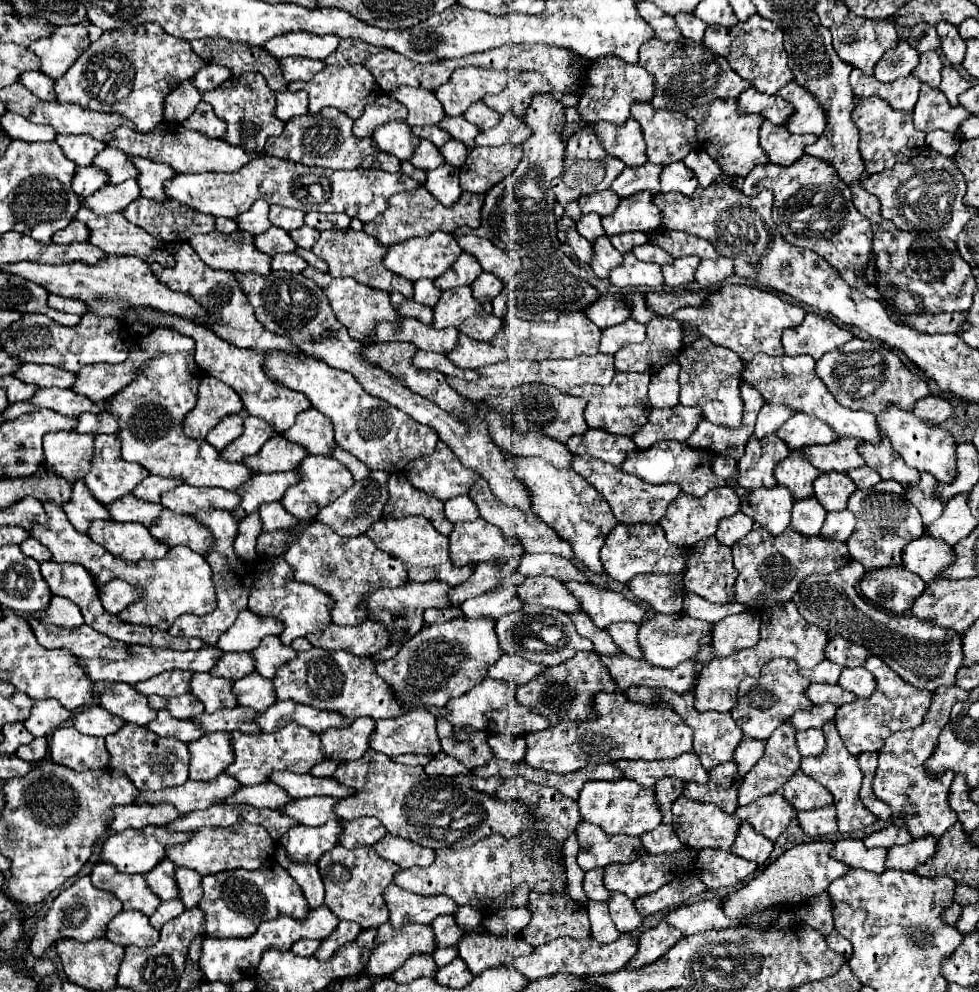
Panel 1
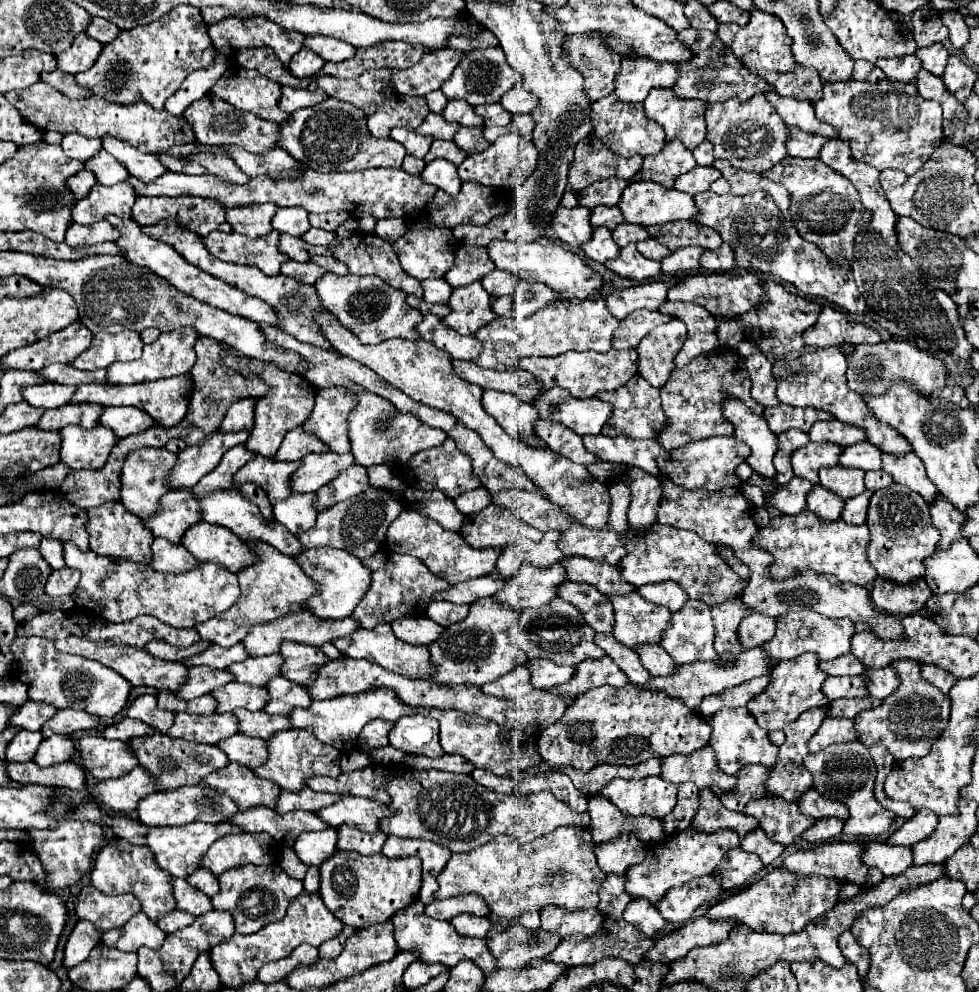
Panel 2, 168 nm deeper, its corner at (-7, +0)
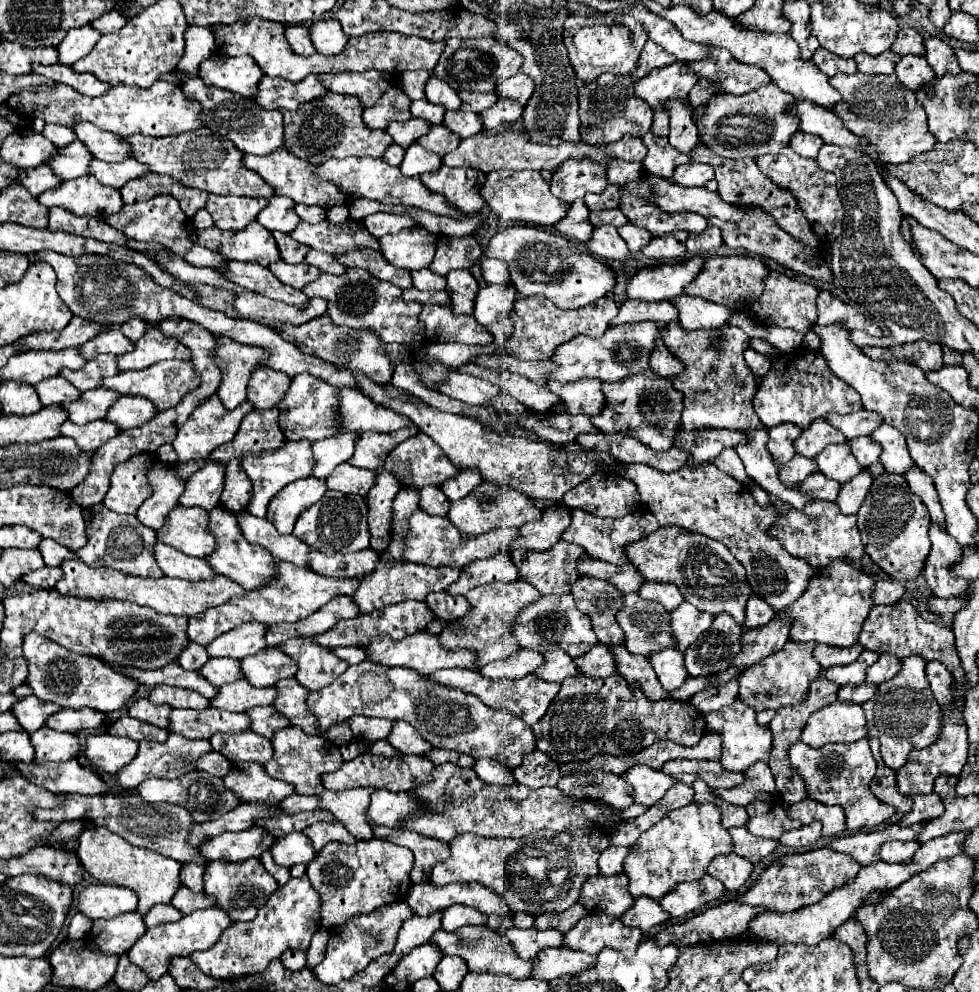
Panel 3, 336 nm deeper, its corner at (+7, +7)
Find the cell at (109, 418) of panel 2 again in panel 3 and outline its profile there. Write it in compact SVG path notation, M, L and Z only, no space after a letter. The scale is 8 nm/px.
M120 396L116 404L108 408L106 420L116 424L120 430L134 428L146 424L158 410L150 400L144 400L142 396Z

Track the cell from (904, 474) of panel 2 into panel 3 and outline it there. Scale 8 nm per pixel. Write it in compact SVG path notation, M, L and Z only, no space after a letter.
M916 464L904 474L910 490L920 496L920 500L924 502L924 506L930 512L930 518L934 524L944 524L944 512L940 508L940 500L936 496L936 488L932 484L932 478L926 476L926 472L922 472L920 468L916 468Z

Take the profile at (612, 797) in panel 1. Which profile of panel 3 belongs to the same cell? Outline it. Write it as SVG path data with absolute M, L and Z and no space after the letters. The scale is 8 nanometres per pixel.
M634 766L628 772L624 772L622 778L632 788L632 792L630 792L632 800L636 804L644 804L644 806L656 804L666 794L666 790L674 784L674 780L670 776L666 776L660 770L648 768L648 766Z

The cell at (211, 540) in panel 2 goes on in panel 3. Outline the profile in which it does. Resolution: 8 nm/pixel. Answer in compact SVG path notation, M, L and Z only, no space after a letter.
M216 506L208 512L208 532L216 540L216 550L204 558L212 570L232 578L242 588L258 588L264 582L264 576L268 576L268 560L272 560L272 556L260 544L244 540L244 536L240 536L240 528L236 528L236 518L222 506Z

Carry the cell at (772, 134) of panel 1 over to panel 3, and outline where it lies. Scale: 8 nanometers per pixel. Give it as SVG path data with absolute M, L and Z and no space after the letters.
M796 132L792 138L790 138L790 148L800 154L800 156L806 156L806 158L816 158L818 156L818 150L824 142L820 140L820 136L812 136L812 134L804 134L804 132Z

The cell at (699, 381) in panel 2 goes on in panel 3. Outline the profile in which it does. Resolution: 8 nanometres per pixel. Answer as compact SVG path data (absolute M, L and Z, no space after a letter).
M676 322L668 324L662 332L664 344L684 370L670 378L674 390L686 394L686 400L680 420L680 430L704 430L704 428L764 428L752 408L752 398L758 384L752 380L752 370L744 364L742 352L748 348L748 336L734 326L724 326L704 332L684 332Z

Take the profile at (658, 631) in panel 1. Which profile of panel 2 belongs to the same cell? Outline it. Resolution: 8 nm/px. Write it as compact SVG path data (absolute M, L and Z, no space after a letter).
M690 599L678 613L674 613L674 623L664 631L660 645L678 665L710 661L716 657L714 633L710 607L702 601Z

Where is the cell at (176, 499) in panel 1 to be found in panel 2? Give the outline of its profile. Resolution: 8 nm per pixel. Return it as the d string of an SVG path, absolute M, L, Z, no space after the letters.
M228 489L228 491L216 491L212 495L206 495L206 497L196 497L200 507L202 507L202 517L204 521L208 523L218 523L218 525L224 525L228 527L232 533L236 533L240 539L258 539L258 541L264 541L264 543L270 543L272 547L276 547L280 553L288 555L288 557L294 557L294 555L300 555L304 551L302 543L298 543L298 539L288 533L278 521L266 521L260 513L260 509L246 501L238 489Z

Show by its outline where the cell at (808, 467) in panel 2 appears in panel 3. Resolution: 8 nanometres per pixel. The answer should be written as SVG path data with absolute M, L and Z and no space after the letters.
M824 418L814 420L794 442L796 454L802 454L806 458L814 458L818 452L822 452L830 444L842 444L846 438L840 430L832 428Z

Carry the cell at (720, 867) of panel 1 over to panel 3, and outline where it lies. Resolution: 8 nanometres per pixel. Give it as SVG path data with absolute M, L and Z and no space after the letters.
M736 852L716 856L716 860L712 860L712 864L708 866L708 874L718 878L730 892L740 890L744 882L750 878L752 870L754 864L744 856L738 856Z

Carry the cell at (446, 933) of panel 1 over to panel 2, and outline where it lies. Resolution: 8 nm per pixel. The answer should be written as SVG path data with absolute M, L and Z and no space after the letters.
M456 915L452 921L450 921L456 929L458 935L464 935L464 937L486 937L492 923L488 917L474 917L474 915Z

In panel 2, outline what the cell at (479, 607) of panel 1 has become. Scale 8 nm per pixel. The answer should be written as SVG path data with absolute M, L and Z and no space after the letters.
M560 561L552 563L550 567L534 567L524 563L520 571L508 579L506 587L494 595L494 599L518 611L528 607L544 607L558 595L558 589L564 581L566 571L562 571Z

